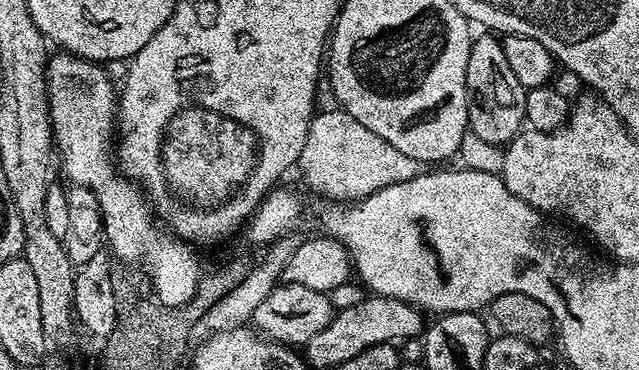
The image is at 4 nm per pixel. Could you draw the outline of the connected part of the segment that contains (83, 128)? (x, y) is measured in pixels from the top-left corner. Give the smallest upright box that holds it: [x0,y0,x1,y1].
[46,54,201,307]

